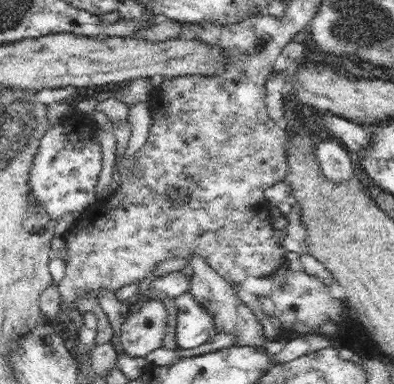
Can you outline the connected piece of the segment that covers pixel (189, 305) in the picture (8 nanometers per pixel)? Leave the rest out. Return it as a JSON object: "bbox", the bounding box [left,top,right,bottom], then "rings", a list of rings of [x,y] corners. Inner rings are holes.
{"bbox":[176,292,213,351],"rings":[[[189,292],[177,298],[178,315],[176,323],[176,344],[181,351],[198,350],[213,335],[211,315],[199,305]]]}

